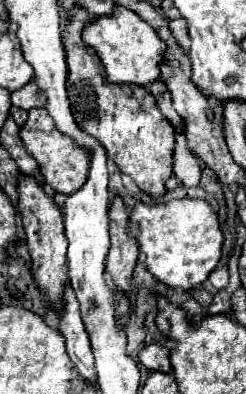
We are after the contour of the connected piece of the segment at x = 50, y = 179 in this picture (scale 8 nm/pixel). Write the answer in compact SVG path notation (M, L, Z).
M45 108L29 110L29 118L27 118L25 126L21 126L19 138L23 140L25 150L37 160L39 172L41 172L45 184L49 184L57 194L69 196L81 188L81 182L85 182L89 158L85 158L85 154L81 154L81 150L77 150L77 146L73 146L69 142L69 138L65 138L53 126L53 118L49 116L49 112Z

